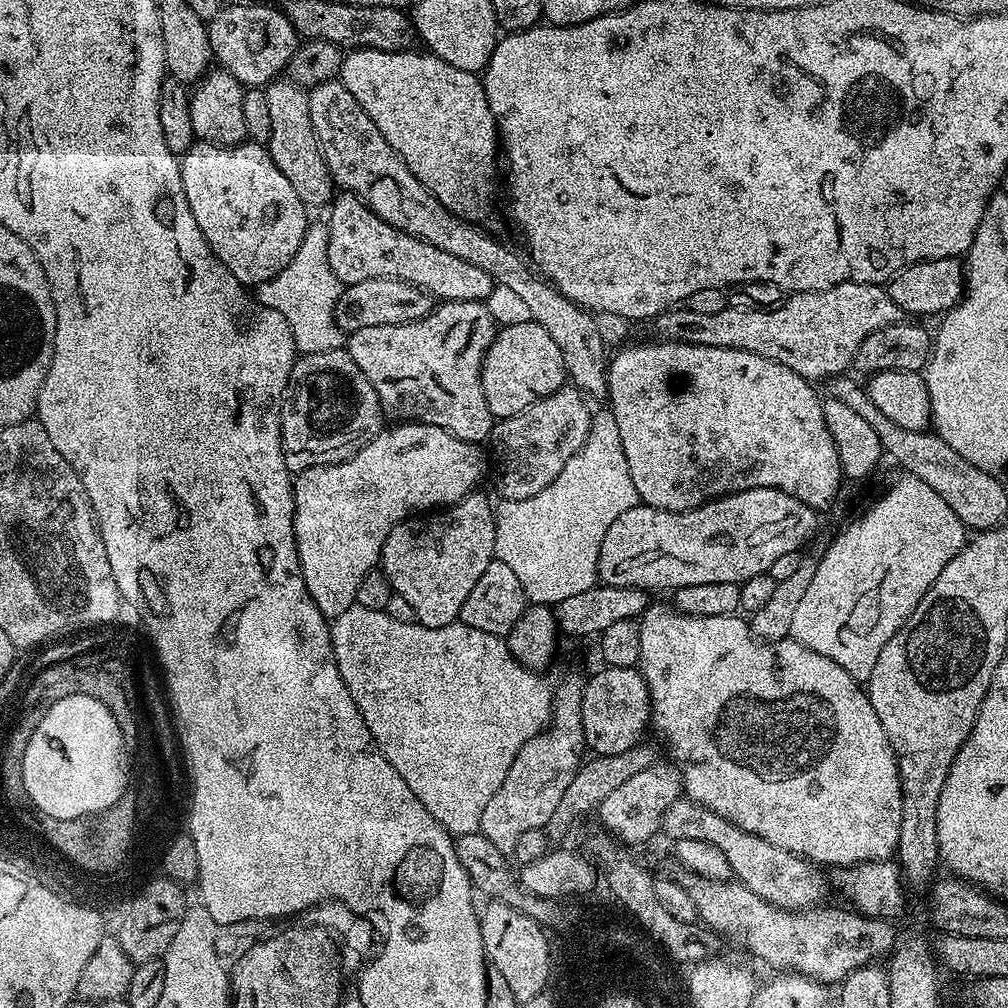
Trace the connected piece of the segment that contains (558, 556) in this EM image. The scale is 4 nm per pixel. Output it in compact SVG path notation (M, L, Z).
M597 411L582 450L562 466L562 474L546 490L538 490L530 498L504 500L496 508L495 559L514 570L529 601L558 606L573 594L597 587L597 573L580 572L580 564L595 565L599 561L602 538L606 538L606 530L610 530L614 518L639 503L630 466L626 466L618 422L614 422L612 411Z

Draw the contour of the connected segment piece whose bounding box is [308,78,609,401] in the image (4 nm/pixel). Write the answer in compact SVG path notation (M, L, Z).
M339 78L314 86L308 92L308 105L310 122L314 126L328 173L343 191L360 197L370 211L390 222L390 226L425 240L438 250L446 250L446 254L454 254L464 262L474 262L474 266L486 270L496 284L514 290L514 294L518 294L518 298L522 298L530 309L531 320L540 324L542 330L554 338L558 350L562 350L567 379L593 401L603 401L607 397L609 357L604 356L604 336L596 325L597 317L593 313L570 302L570 298L537 275L533 265L523 255L520 257L502 241L476 228L480 226L463 220L442 206L434 193L418 182L414 174L410 174L410 166L406 166L394 146L382 138L382 130L370 122L370 114L358 106L358 98L346 90Z

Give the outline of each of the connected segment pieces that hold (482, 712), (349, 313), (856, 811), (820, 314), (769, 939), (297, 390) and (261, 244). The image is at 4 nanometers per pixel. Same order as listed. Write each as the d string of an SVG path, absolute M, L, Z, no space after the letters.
M354 603L350 606L350 610L335 617L330 627L334 658L338 662L338 674L342 674L342 682L346 682L346 690L350 690L350 698L354 698L374 742L380 747L381 754L390 762L390 766L394 766L394 770L398 770L398 774L402 774L406 786L414 790L414 794L430 810L430 814L434 814L434 818L451 832L453 837L480 831L482 814L490 798L498 794L502 782L506 782L506 774L510 766L514 766L514 758L518 758L522 746L526 746L530 738L543 732L551 721L553 681L548 681L537 669L527 668L522 662L518 662L512 651L508 649L505 637L486 634L486 630L474 630L474 626L466 626L459 622L431 628L419 622L398 622L398 618L390 618L390 614L384 610L370 610L370 606Z
M383 276L366 278L366 282L347 285L338 298L334 318L345 334L351 334L366 326L390 326L421 320L432 312L433 307L434 297L431 292L405 280Z
M652 602L644 612L640 626L642 654L638 667L652 699L651 727L657 728L661 738L668 743L673 756L671 759L679 767L687 799L714 810L714 814L722 814L722 818L734 822L742 830L758 834L758 838L766 838L766 842L774 842L774 846L782 846L782 850L790 850L795 856L802 856L816 866L892 860L900 846L902 786L890 738L886 738L886 730L882 730L882 722L878 722L878 714L874 714L874 706L870 706L870 698L861 681L842 670L838 662L802 646L797 640L785 638L772 643L761 642L753 636L749 621L743 615L694 616L668 604Z
M847 280L826 290L791 293L780 307L770 310L726 307L718 314L698 314L687 306L677 306L660 313L650 327L664 342L746 350L794 370L804 380L817 382L847 373L857 349L874 330L901 323L905 316L887 287Z
M695 874L687 878L689 880L686 880L686 887L690 898L694 898L699 919L717 934L723 934L725 937L726 935L737 936L758 959L765 960L770 967L776 968L772 970L799 972L801 976L809 976L811 980L821 982L829 982L828 980L840 982L848 973L863 968L866 964L879 961L879 956L887 957L898 944L895 930L884 918L862 916L859 912L849 910L847 907L832 908L829 912L820 912L824 910L791 912L788 908L779 908L766 902L735 879L704 880Z
M344 348L326 350L326 354L303 354L292 367L288 391L280 414L282 454L289 472L295 474L323 464L349 460L363 444L369 444L382 430L382 413L378 394L370 386L370 378L358 370L354 358Z
M196 142L179 161L182 190L186 190L194 222L226 270L245 286L261 284L286 270L286 262L302 246L310 212L272 161L267 147L255 142L231 148Z

